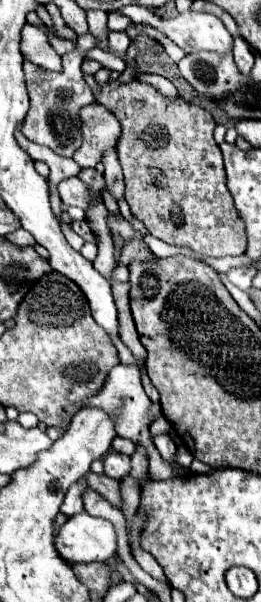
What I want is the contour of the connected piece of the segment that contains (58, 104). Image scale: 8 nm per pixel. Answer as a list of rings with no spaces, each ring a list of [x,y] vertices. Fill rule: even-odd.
[[[88,32],[88,34],[78,38],[74,52],[62,56],[62,70],[60,72],[40,68],[38,76],[26,76],[26,88],[28,88],[28,96],[30,96],[30,110],[24,118],[22,134],[36,144],[44,144],[44,146],[52,148],[58,156],[68,156],[70,158],[76,152],[76,148],[82,146],[80,110],[84,106],[90,106],[90,104],[96,102],[92,88],[84,80],[82,60],[84,60],[84,52],[94,48],[96,44],[98,44],[98,40]]]

